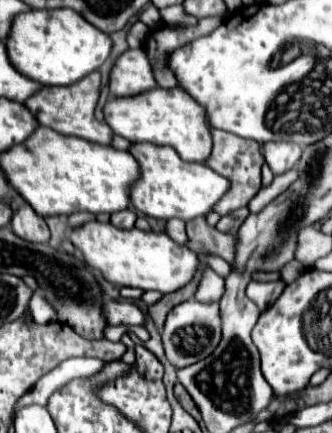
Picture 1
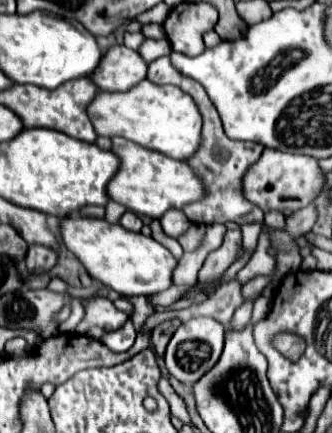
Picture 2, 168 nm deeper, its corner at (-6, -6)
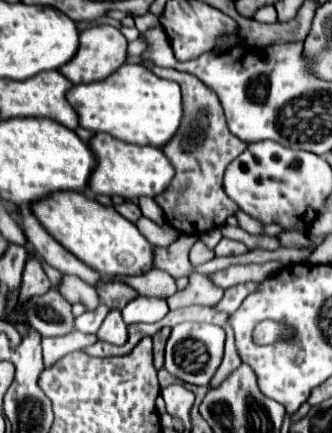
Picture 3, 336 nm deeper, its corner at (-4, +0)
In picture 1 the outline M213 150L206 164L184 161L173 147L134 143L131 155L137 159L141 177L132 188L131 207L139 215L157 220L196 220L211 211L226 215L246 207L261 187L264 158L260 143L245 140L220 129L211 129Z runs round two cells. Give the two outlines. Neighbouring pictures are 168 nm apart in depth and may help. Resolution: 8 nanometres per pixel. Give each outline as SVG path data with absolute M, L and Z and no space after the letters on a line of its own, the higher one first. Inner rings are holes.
M212 128L211 133L213 136L213 150L206 165L231 182L229 191L225 193L223 198L217 203L216 208L214 208L214 211L222 216L248 206L251 198L259 192L259 189L262 189L261 167L263 166L264 158L261 152L261 145L256 143L256 141L245 140L220 129Z
M134 143L130 152L141 168L140 180L132 188L131 204L139 215L157 220L180 219L189 222L213 212L217 203L230 189L229 179L204 163L184 161L173 147Z

